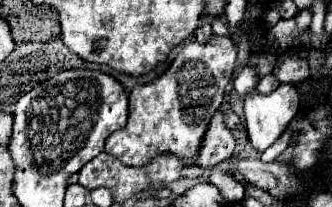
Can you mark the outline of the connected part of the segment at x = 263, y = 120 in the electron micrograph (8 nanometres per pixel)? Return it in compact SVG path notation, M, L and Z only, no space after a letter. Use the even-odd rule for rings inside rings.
M246 65L236 77L234 77L234 89L240 97L244 97L244 115L246 115L246 129L248 129L248 139L252 143L252 147L260 153L264 153L268 149L268 139L278 139L282 135L282 131L288 127L288 123L294 119L294 115L298 113L298 105L300 105L300 97L296 87L292 85L280 85L274 93L270 95L262 95L258 93L258 71L250 65Z

